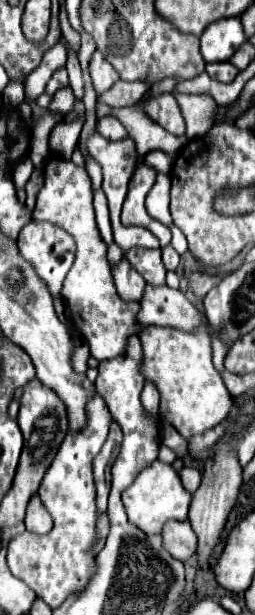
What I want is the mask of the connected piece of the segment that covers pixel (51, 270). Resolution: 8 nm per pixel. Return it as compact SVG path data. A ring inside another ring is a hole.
M32 220L30 224L26 224L22 228L22 232L18 236L18 250L20 250L20 256L26 262L30 262L30 266L36 270L38 278L44 280L52 298L58 298L60 290L62 290L62 282L74 262L74 252L76 252L76 244L70 238L70 234L66 234L62 228L52 226L48 222L34 222Z

